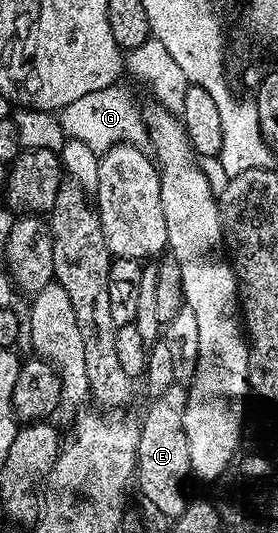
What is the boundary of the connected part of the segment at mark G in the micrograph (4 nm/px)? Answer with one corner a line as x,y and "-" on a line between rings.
114,85
96,90
95,93
85,94
78,101
73,101
71,105
62,108
59,120
66,136
85,143
98,155
105,154
119,143
142,146
148,140
146,120
137,112
132,97
120,87

